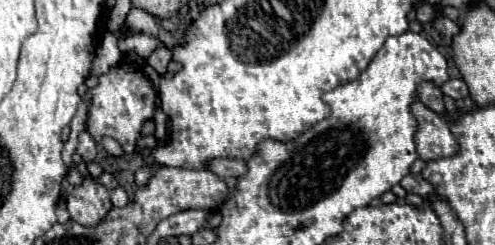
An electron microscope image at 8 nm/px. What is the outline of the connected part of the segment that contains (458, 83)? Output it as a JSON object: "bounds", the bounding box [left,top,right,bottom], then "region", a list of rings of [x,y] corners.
{"bounds":[441,79,469,101],"region":[[[449,79],[447,83],[443,83],[441,91],[443,91],[445,95],[449,95],[451,99],[455,99],[455,101],[457,101],[457,99],[463,99],[463,97],[469,95],[467,83],[465,83],[463,79]]]}

